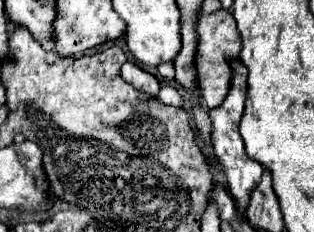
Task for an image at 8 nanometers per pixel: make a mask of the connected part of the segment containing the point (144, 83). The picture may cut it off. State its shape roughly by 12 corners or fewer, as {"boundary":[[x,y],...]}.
{"boundary":[[132,62],[122,66],[122,78],[136,90],[158,96],[160,82]]}

